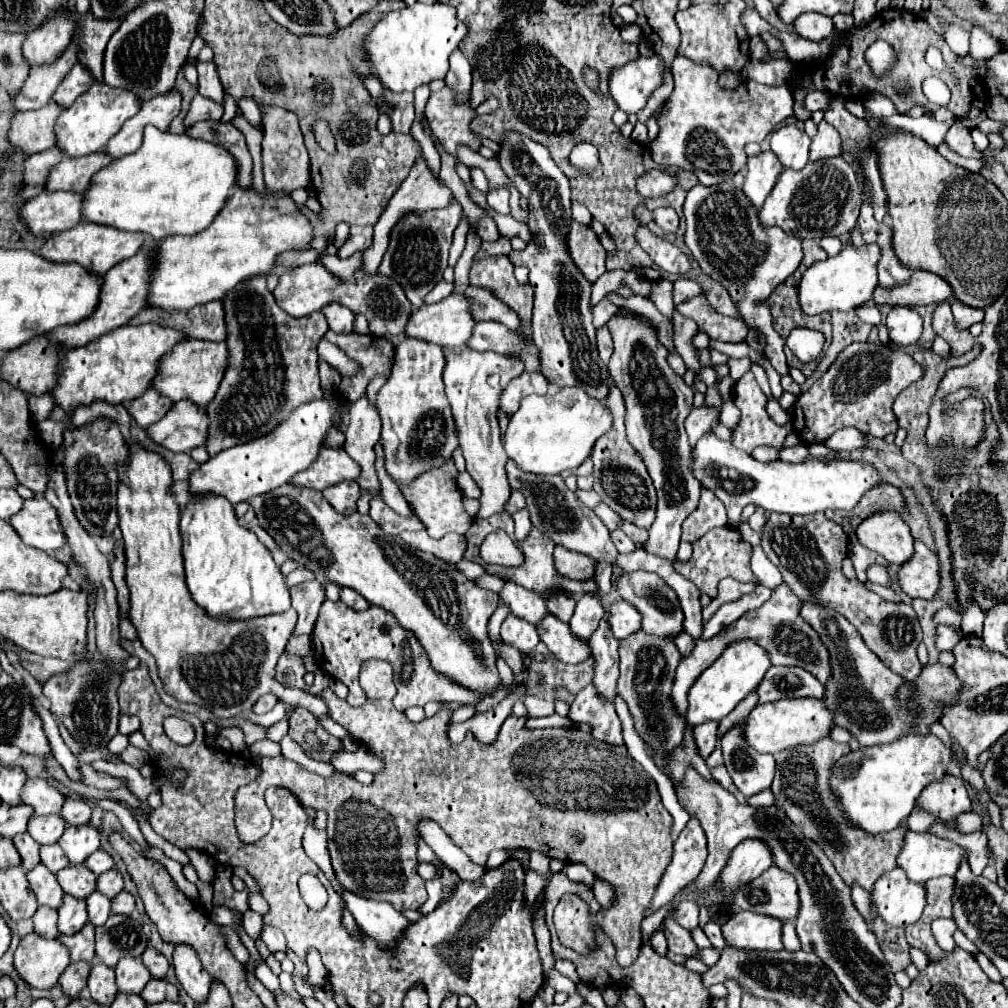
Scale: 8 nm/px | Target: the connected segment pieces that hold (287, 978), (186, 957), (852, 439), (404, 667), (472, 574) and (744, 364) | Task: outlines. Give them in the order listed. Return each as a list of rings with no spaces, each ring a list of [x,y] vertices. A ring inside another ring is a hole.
[[[281,972],[278,978],[282,990],[295,1000],[302,1002],[302,997],[297,993],[297,991],[294,988],[292,974],[287,972]]]
[[[176,946],[174,968],[176,968],[176,978],[180,986],[188,992],[188,996],[196,1004],[206,1002],[212,986],[212,978],[210,974],[206,974],[206,970],[202,970],[202,964],[198,962],[198,956],[190,946]]]
[[[844,428],[844,430],[838,430],[836,434],[832,434],[824,444],[834,450],[850,452],[850,450],[866,446],[866,434],[862,434],[860,430],[854,430],[854,428]]]
[[[324,600],[312,632],[312,640],[314,640],[314,654],[318,658],[320,668],[326,670],[332,678],[348,686],[346,702],[350,706],[360,706],[366,702],[366,696],[358,684],[358,670],[362,662],[370,658],[386,660],[394,668],[394,682],[398,688],[398,694],[394,696],[394,706],[400,712],[412,706],[412,692],[468,692],[462,686],[452,684],[448,678],[442,678],[440,674],[436,674],[422,646],[414,638],[414,634],[404,630],[380,606],[370,606],[368,610],[358,612],[358,610],[350,610],[340,600],[338,602]]]
[[[470,560],[456,562],[454,566],[458,566],[458,570],[462,570],[462,574],[466,574],[466,578],[476,578],[476,576],[486,574],[486,570],[484,570],[480,564],[474,564],[474,562],[470,562]]]
[[[730,358],[727,364],[730,366],[730,376],[732,376],[732,380],[740,380],[742,374],[746,374],[746,372],[750,370],[750,366],[752,366],[750,358],[740,358],[740,360]]]

